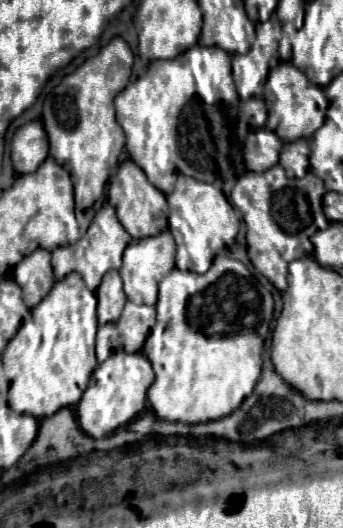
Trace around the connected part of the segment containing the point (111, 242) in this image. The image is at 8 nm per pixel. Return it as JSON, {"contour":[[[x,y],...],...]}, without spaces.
{"contour":[[[105,204],[93,218],[89,230],[75,244],[59,246],[51,252],[51,266],[56,280],[63,279],[69,272],[79,272],[85,280],[89,290],[95,290],[103,278],[103,274],[111,268],[121,268],[121,254],[131,244],[131,236],[121,228],[115,208],[111,204]]]}

